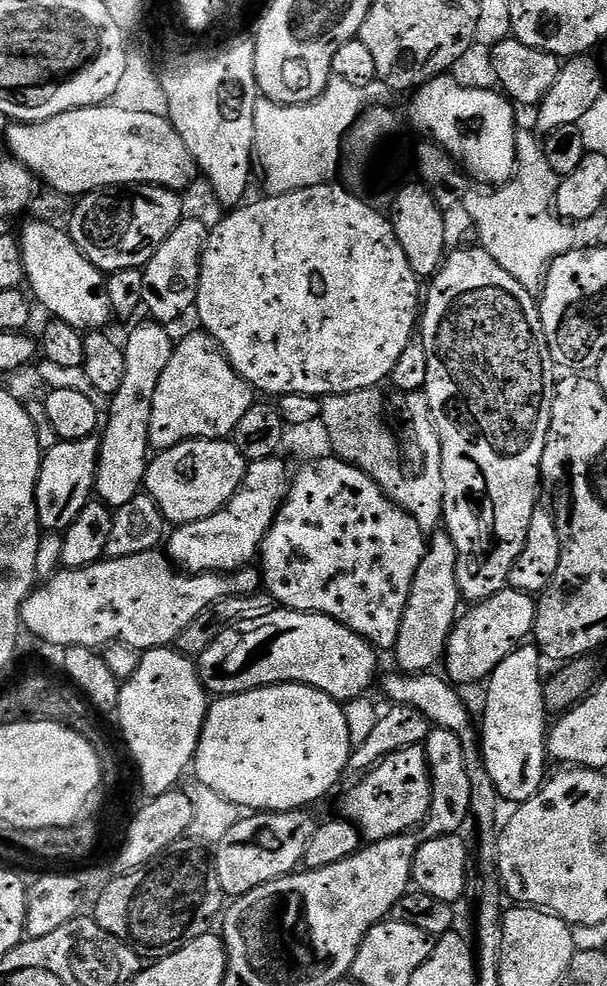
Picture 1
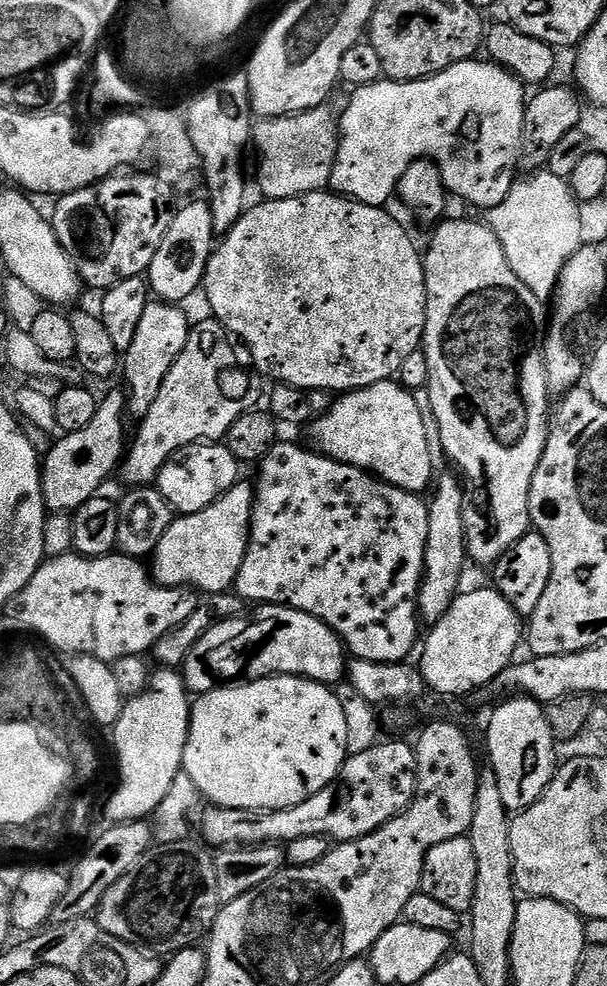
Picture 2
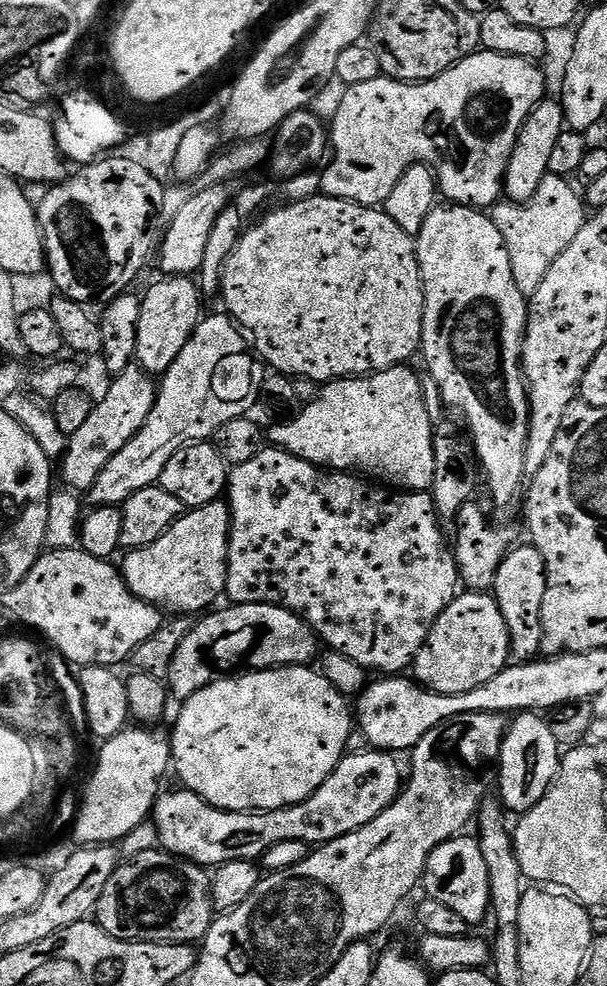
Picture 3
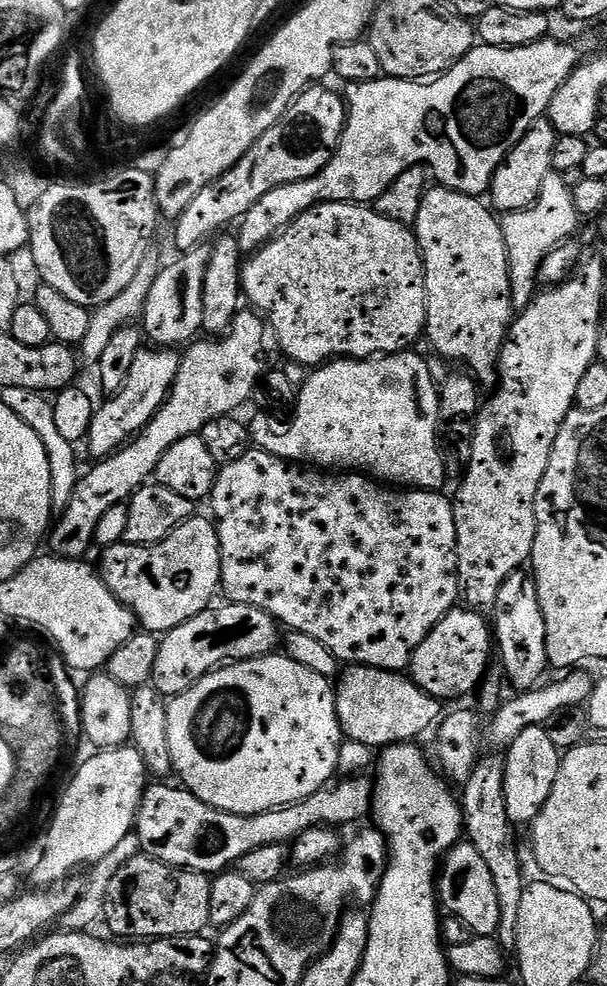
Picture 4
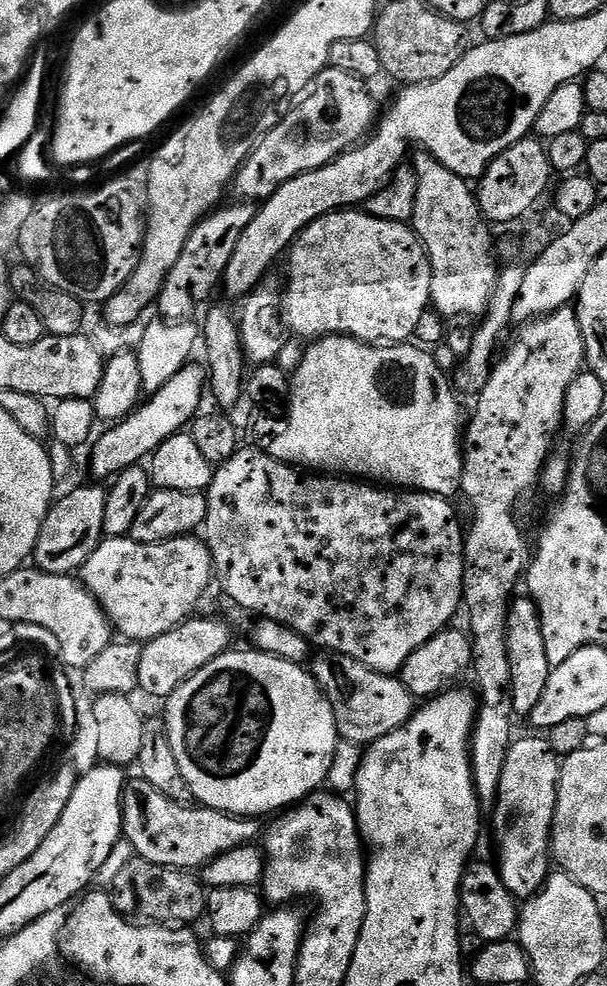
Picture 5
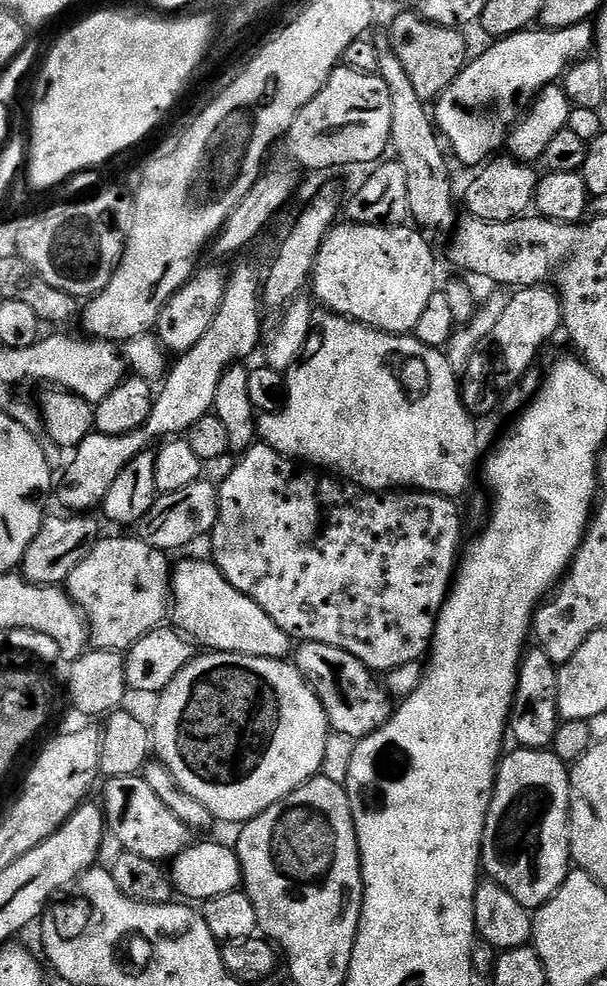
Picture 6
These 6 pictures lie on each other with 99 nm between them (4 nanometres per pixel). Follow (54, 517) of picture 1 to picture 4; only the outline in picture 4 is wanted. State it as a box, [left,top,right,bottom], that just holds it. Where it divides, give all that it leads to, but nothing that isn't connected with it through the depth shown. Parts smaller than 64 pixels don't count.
[86,347,181,458]

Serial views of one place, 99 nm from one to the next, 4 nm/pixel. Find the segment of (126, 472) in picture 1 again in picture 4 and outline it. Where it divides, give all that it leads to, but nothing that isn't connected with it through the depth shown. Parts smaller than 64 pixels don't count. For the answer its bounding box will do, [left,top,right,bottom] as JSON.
[142,246,212,349]

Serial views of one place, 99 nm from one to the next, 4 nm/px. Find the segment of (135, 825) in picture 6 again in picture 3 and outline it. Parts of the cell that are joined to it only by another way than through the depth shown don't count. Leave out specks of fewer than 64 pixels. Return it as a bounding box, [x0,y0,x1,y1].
[150,750,402,870]

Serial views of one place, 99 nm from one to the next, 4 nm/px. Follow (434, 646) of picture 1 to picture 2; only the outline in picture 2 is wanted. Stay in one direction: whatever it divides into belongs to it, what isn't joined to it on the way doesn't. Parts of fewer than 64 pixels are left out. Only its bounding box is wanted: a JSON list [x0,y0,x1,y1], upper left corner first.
[416,471,468,625]

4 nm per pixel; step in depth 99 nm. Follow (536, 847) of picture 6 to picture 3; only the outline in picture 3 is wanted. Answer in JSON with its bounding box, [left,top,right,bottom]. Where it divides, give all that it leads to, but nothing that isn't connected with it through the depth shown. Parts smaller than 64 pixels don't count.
[498,714,562,814]

